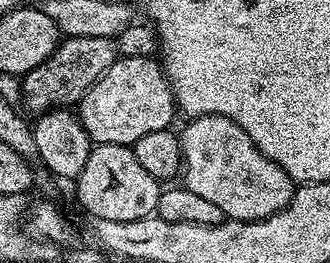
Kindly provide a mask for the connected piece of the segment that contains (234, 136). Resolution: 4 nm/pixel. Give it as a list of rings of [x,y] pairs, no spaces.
[[[200,116],[191,118],[187,126],[180,130],[180,145],[182,147],[182,169],[180,171],[181,185],[187,190],[196,192],[204,200],[212,200],[216,208],[231,222],[251,222],[264,220],[276,212],[283,210],[292,200],[296,183],[290,179],[288,172],[275,162],[269,162],[266,157],[252,144],[239,126],[232,120],[222,116]]]

